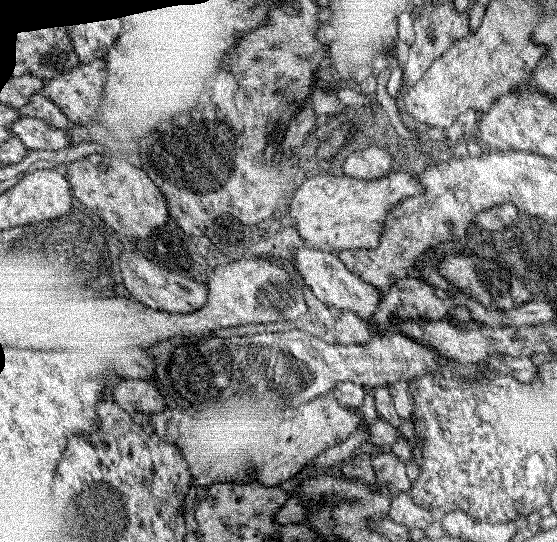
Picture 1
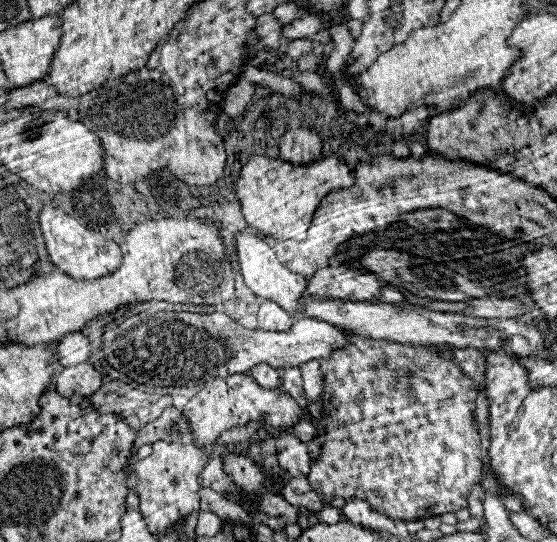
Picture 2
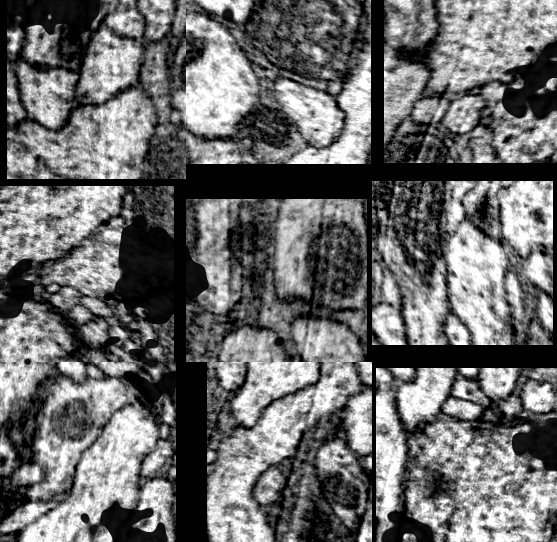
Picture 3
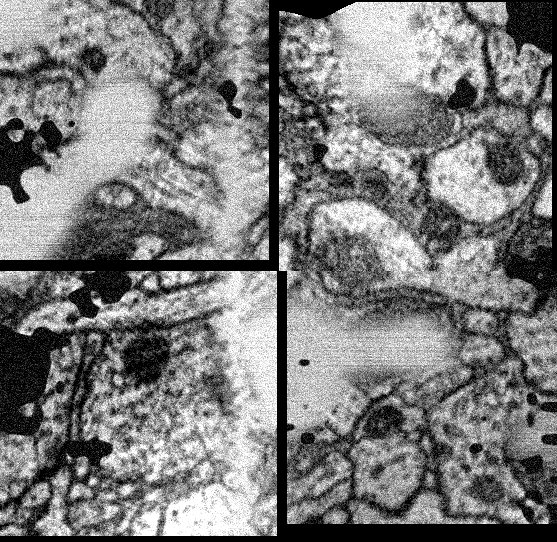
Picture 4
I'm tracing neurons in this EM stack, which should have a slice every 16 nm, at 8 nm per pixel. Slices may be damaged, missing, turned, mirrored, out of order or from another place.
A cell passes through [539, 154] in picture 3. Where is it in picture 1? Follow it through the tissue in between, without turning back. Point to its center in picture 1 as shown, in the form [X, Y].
[126, 503]

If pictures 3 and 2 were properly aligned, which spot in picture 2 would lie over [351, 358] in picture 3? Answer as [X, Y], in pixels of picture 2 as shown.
[269, 289]

